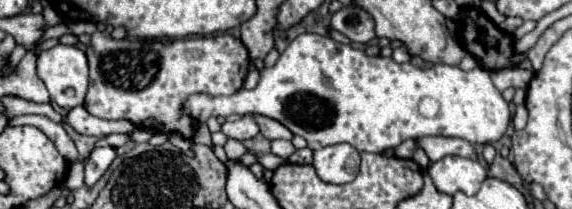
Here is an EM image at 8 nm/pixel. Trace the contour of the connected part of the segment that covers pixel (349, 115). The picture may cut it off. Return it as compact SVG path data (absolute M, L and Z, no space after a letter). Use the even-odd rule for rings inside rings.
M299 34L287 48L285 52L279 56L277 64L273 68L263 68L261 70L261 80L259 84L253 88L253 90L245 90L245 88L239 88L235 94L231 96L217 96L217 98L211 98L211 96L191 96L191 100L187 100L187 112L191 112L191 116L199 116L199 122L207 122L207 118L211 116L245 116L245 114L261 114L261 116L267 116L267 118L273 118L277 122L281 122L285 128L289 128L293 134L299 134L307 140L307 146L311 150L319 150L323 146L331 146L331 144L341 144L341 142L347 142L351 146L355 146L359 152L375 152L375 154L383 154L385 150L393 150L397 148L403 140L409 140L409 138L423 138L423 136L455 136L455 138L463 138L471 144L491 144L495 140L499 140L509 122L511 122L511 112L509 112L509 106L507 102L503 100L501 92L493 86L491 78L489 78L489 72L485 68L475 68L475 70L461 70L459 66L449 66L449 64L433 64L429 68L419 68L419 66L413 66L413 64L397 64L393 58L383 58L383 56L367 56L365 50L359 50L359 48L353 48L353 46L345 46L345 44L339 44L335 42L333 38L329 36L319 36L319 34Z

